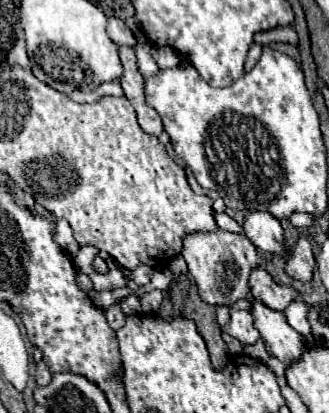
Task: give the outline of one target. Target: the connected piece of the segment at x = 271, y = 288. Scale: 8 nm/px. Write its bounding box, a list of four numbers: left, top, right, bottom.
[250,268,300,310]

